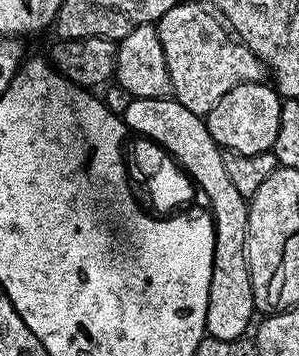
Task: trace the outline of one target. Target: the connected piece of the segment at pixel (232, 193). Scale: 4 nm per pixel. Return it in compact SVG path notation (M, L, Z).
M171 96L133 98L130 108L126 108L122 115L122 121L133 135L157 142L200 185L202 192L206 192L214 228L214 260L206 308L206 334L207 337L218 340L245 337L253 325L252 314L257 313L248 271L249 199L244 198L242 192L238 192L238 188L234 188L234 183L230 181L224 163L224 151L210 136L207 121L201 115L190 112L190 108L182 108L182 104Z

